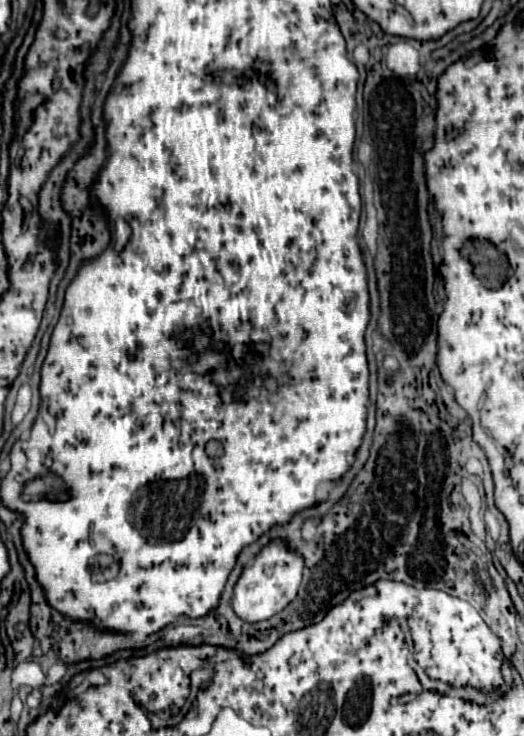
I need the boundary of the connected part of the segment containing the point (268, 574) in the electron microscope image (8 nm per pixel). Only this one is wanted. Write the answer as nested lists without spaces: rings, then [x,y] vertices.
[[[273,542],[265,546],[261,554],[255,558],[255,564],[243,570],[235,586],[235,594],[231,600],[235,614],[245,622],[263,622],[279,614],[297,596],[297,588],[301,584],[301,572],[303,572],[301,556],[289,550],[283,542]]]

